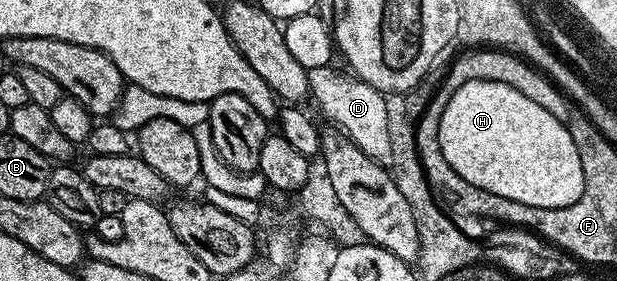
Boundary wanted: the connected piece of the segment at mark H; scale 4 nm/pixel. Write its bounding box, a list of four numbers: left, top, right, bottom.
[438,82,584,209]

